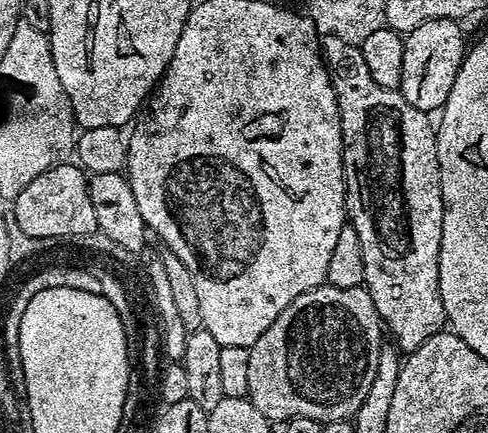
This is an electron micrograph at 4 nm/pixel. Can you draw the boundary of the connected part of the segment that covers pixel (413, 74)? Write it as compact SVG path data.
M433 18L433 22L424 22L417 30L406 33L403 41L405 62L401 62L398 91L403 93L409 106L417 106L417 110L428 114L438 113L445 106L449 90L453 90L453 82L457 82L457 74L463 65L463 27L457 20Z

